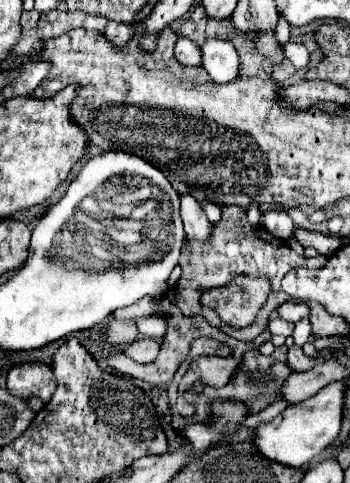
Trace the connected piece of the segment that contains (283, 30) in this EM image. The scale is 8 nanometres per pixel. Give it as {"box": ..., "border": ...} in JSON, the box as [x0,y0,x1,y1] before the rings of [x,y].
{"box":[274,16,290,46],"border":[[[280,16],[278,24],[276,24],[276,28],[274,28],[274,38],[276,38],[278,44],[282,44],[282,46],[290,40],[290,24],[286,24],[286,20],[282,20],[282,16]]]}

